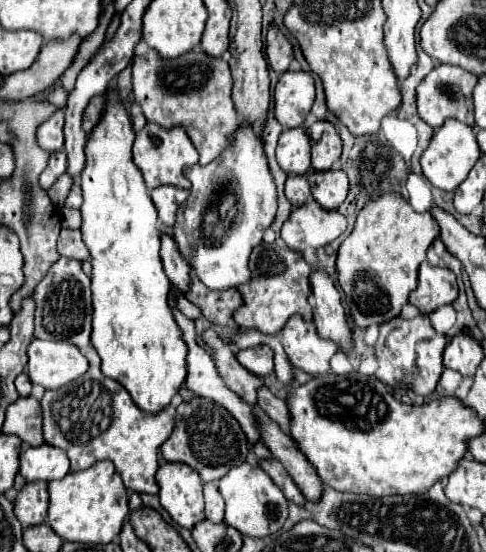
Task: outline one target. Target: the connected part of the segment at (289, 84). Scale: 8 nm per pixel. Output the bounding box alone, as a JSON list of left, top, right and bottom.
[274,70,314,128]

